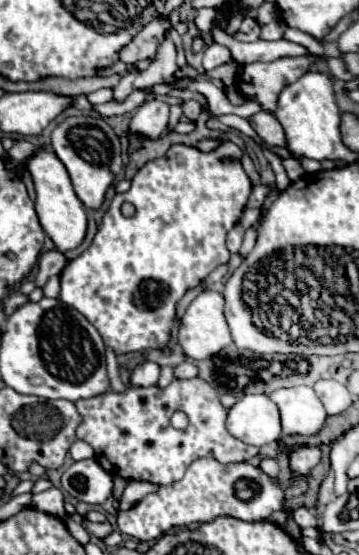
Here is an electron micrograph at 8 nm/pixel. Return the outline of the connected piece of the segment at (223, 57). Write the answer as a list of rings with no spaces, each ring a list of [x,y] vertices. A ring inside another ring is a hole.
[[[212,43],[212,45],[206,49],[206,53],[204,53],[204,61],[202,61],[204,69],[206,69],[206,71],[212,71],[212,69],[224,65],[224,63],[232,63],[232,55],[228,53],[228,47],[218,45],[218,43]]]

